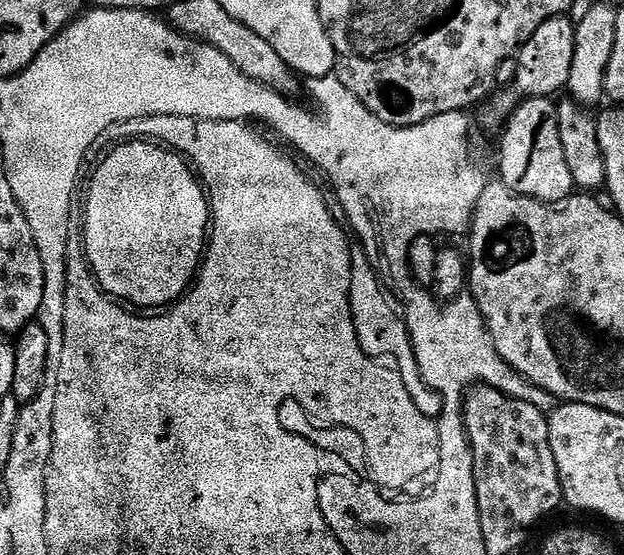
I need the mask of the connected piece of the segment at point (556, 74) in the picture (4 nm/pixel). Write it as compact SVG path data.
M560 16L550 18L541 28L537 28L537 32L524 44L517 55L518 68L512 83L502 87L490 97L491 104L481 118L482 124L487 129L500 131L512 111L523 99L551 98L555 96L555 92L559 90L561 92L566 87L573 62L575 27L573 20L571 22L568 17Z

